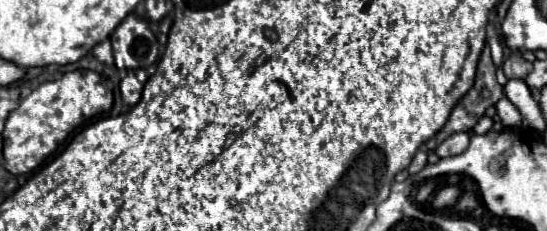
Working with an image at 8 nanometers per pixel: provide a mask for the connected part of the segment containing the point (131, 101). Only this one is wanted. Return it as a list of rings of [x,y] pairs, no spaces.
[[[139,68],[139,70],[129,70],[127,76],[121,80],[121,98],[125,104],[129,106],[135,106],[139,100],[141,100],[141,92],[143,92],[143,86],[149,78],[149,72],[145,68]]]

